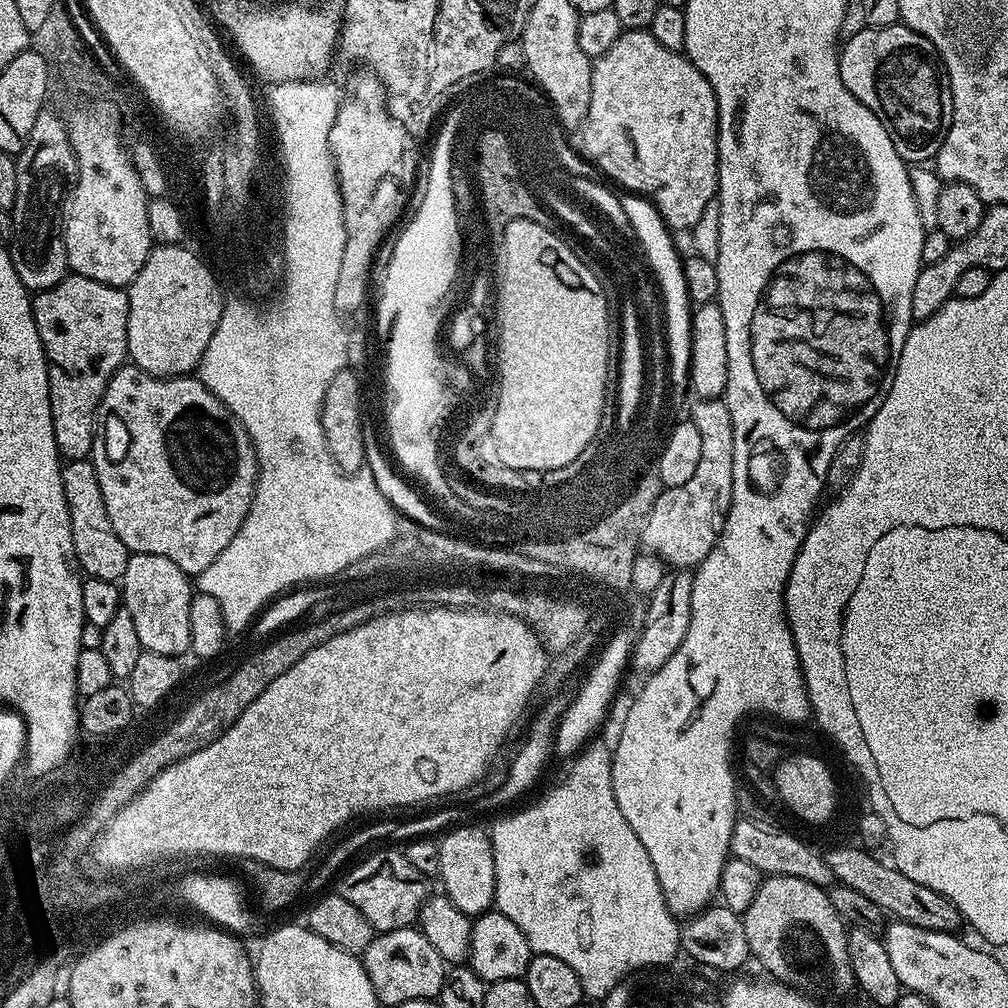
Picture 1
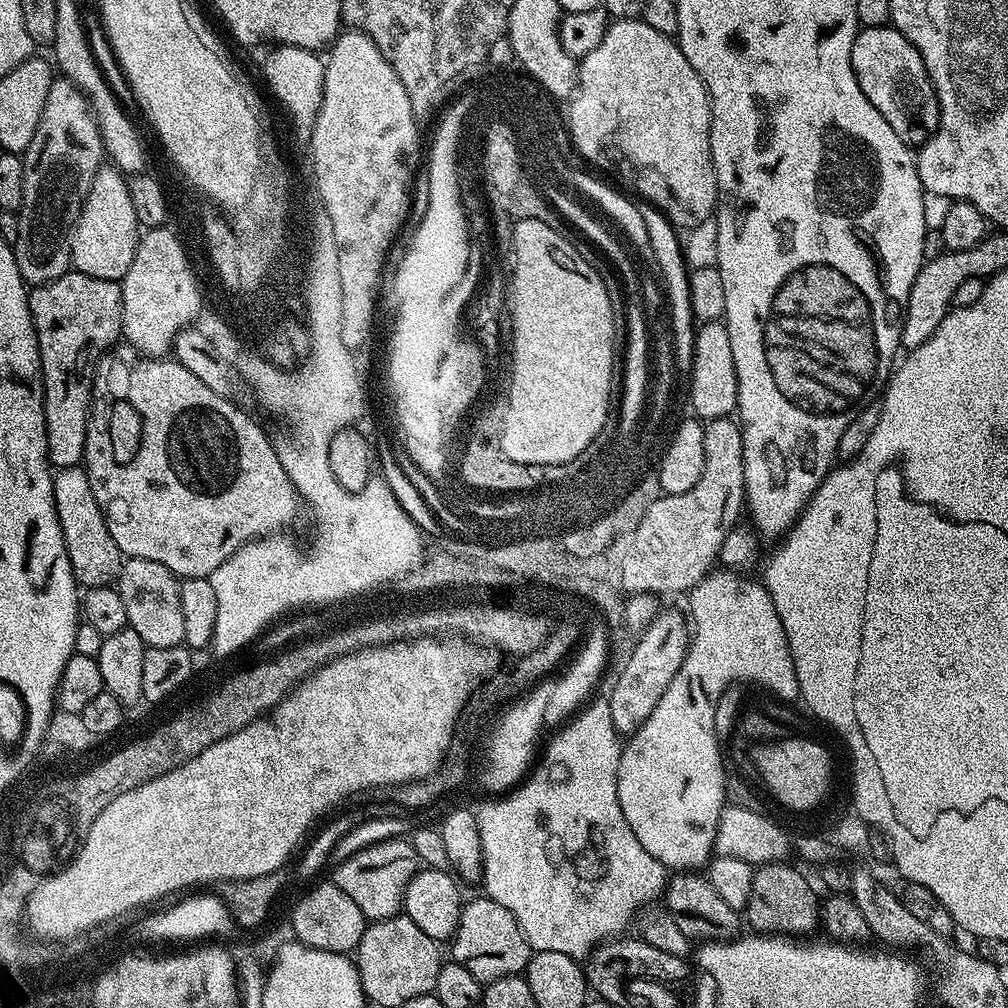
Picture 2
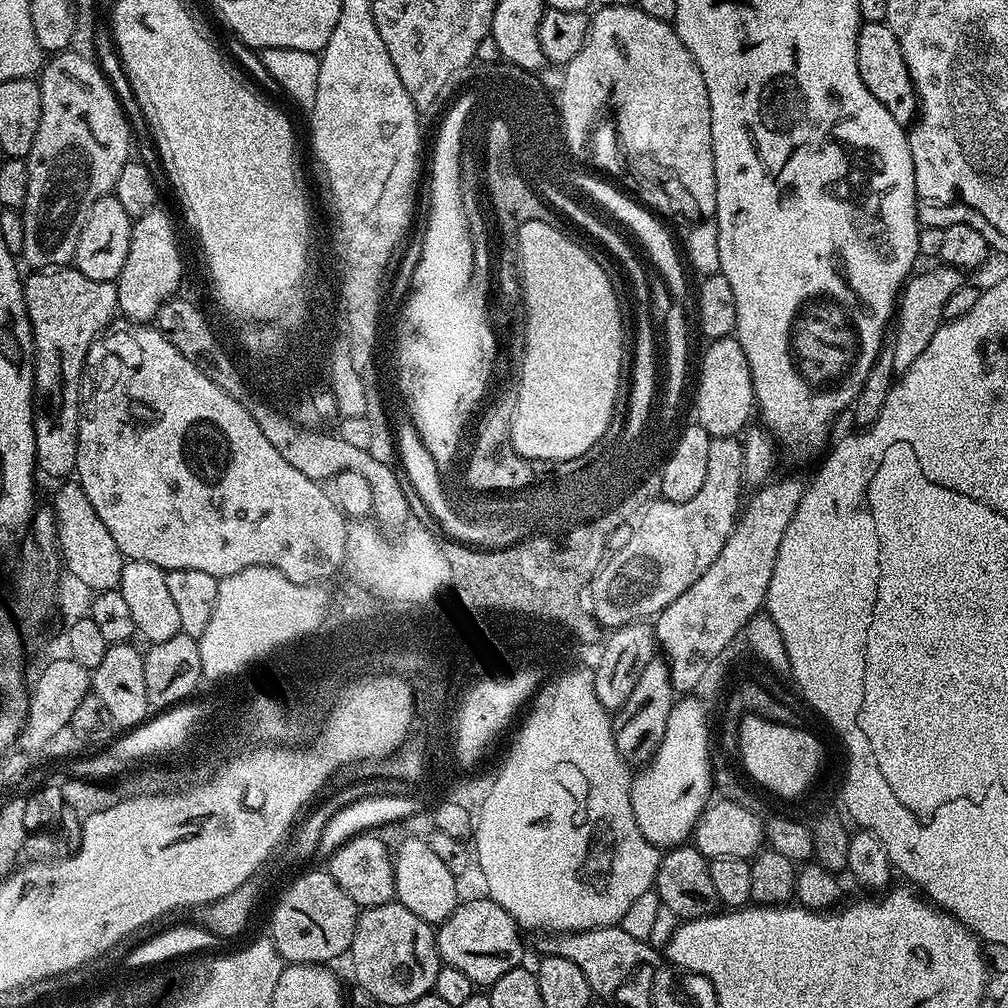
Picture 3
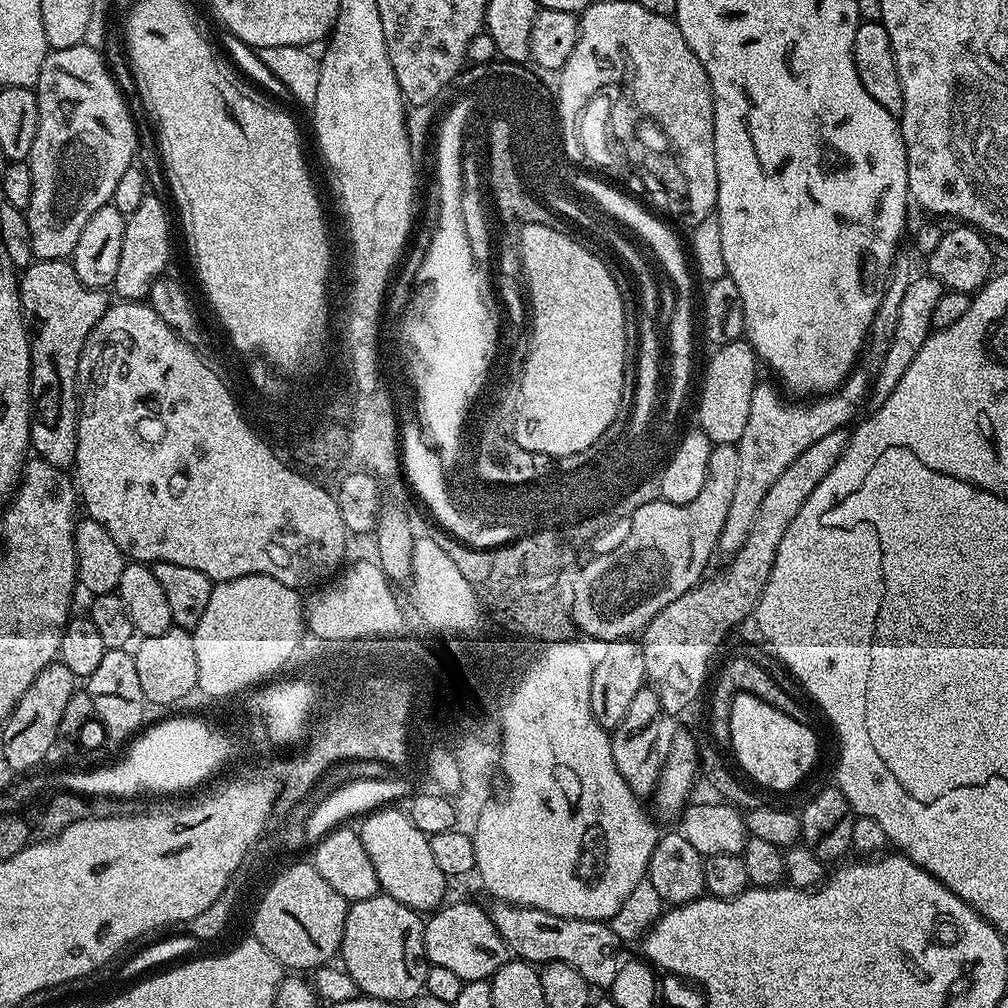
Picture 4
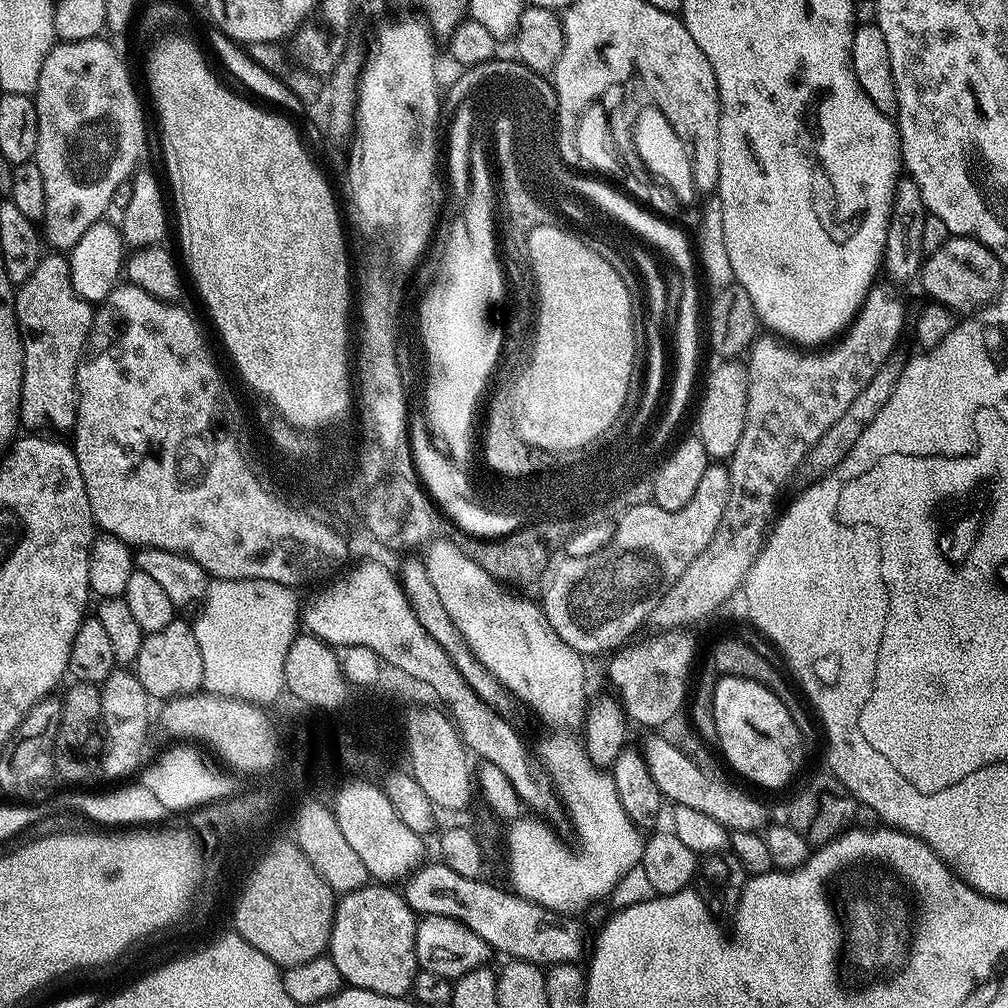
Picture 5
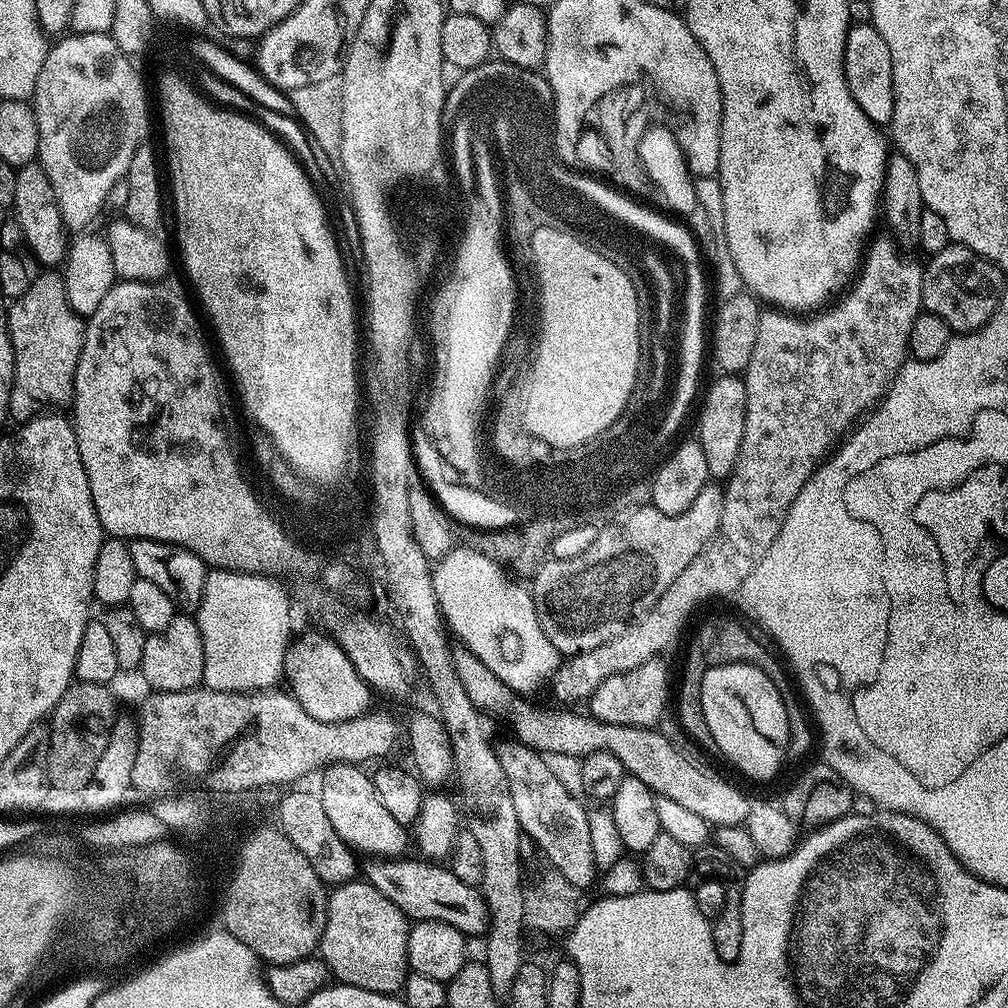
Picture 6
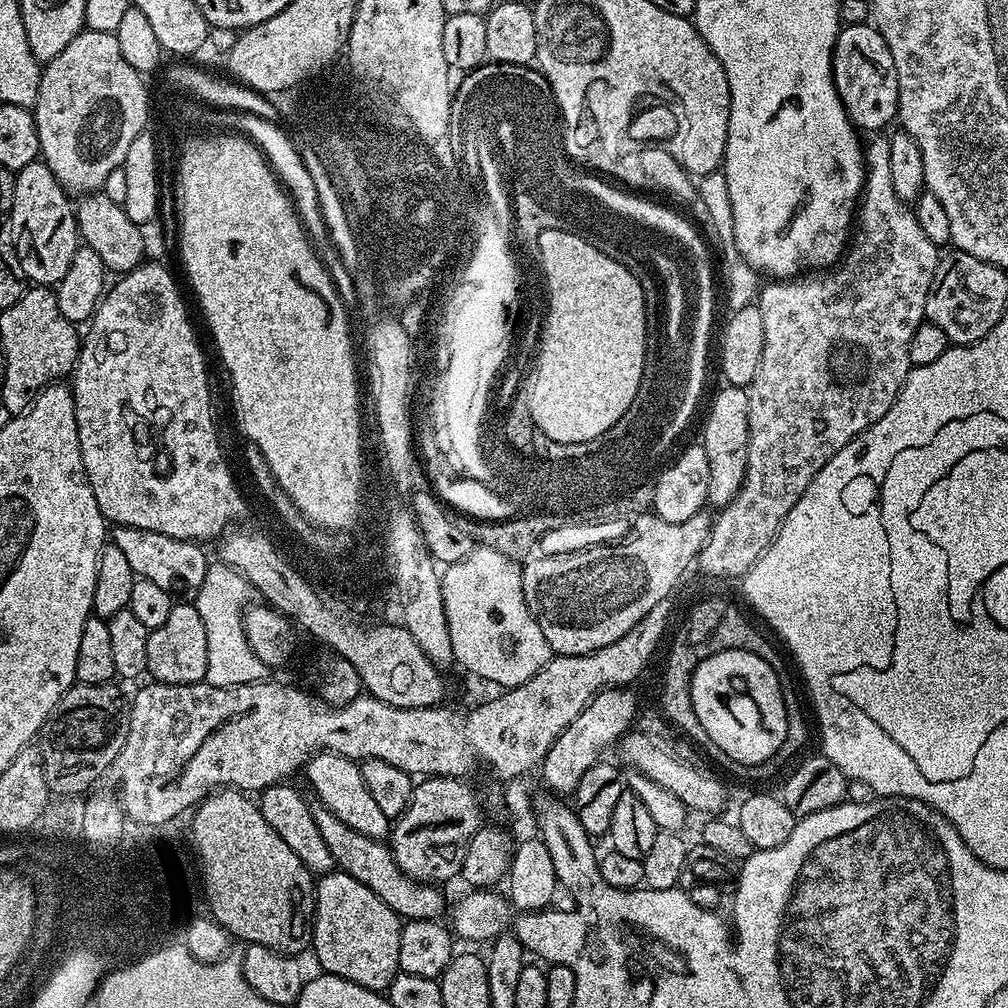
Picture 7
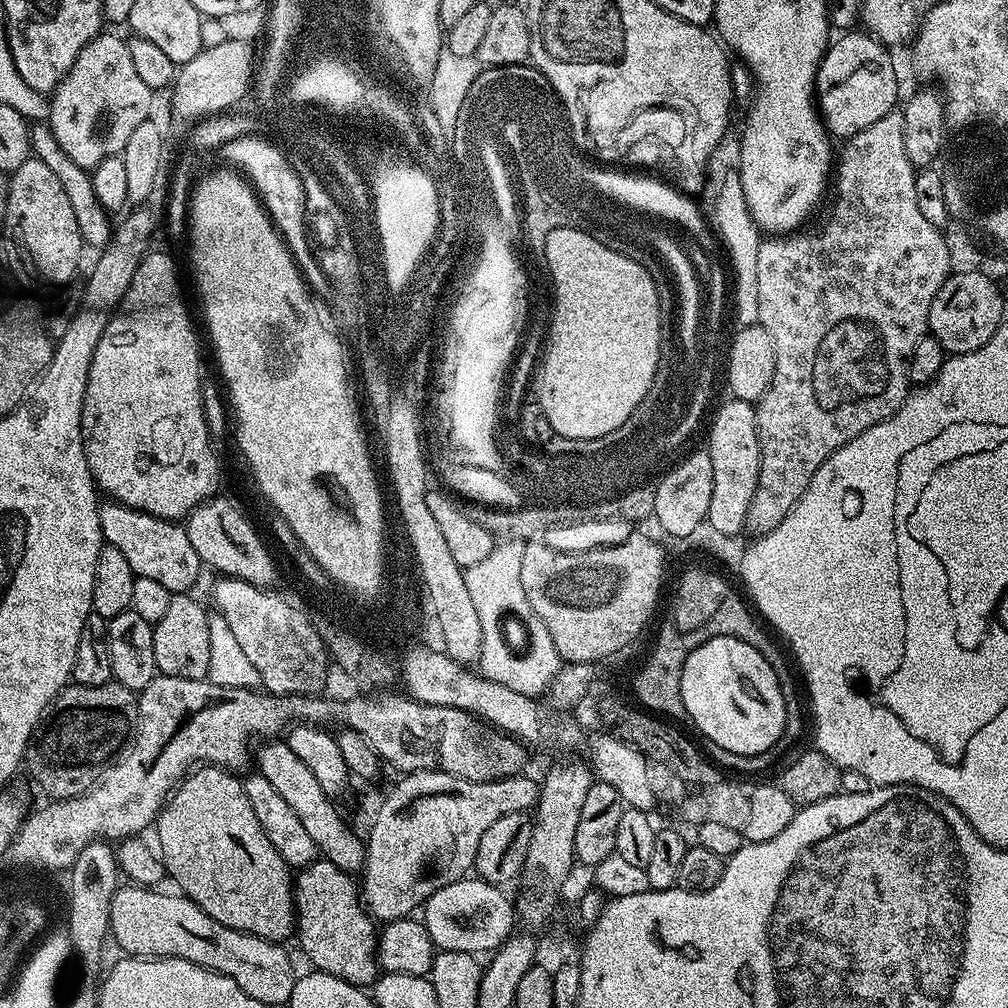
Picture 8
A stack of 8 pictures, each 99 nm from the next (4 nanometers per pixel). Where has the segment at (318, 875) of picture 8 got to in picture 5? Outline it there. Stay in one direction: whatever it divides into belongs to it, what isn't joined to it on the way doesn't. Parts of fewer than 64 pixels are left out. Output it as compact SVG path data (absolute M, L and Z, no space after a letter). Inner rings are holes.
M369 882L337 899L332 919L332 936L327 955L331 956L345 985L370 990L383 996L407 997L418 971L416 962L417 913L413 912L395 887Z

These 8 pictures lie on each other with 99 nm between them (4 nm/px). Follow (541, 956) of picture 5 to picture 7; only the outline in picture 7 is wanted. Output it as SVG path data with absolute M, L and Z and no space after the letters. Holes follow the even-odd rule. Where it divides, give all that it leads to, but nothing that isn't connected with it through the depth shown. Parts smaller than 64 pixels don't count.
M316 802L311 805L314 826L326 841L330 849L332 863L337 869L350 878L358 878L362 886L374 890L390 910L394 910L405 921L410 920L435 920L444 908L444 896L439 892L437 885L432 882L416 880L407 876L392 857L391 847L384 840L375 840L366 834L358 834L358 830L350 830L342 818L338 818L328 807Z

